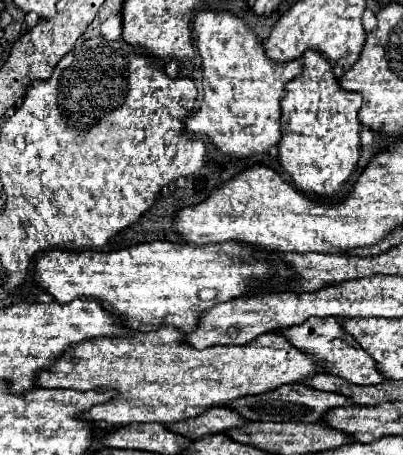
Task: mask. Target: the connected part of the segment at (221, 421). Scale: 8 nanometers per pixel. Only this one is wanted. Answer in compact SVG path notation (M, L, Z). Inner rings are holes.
M212 407L210 411L206 411L200 417L170 423L166 427L184 437L200 439L202 435L222 433L222 431L228 431L230 427L242 427L242 423L248 423L248 421L244 421L242 415L238 415L238 411L234 411L230 407Z

